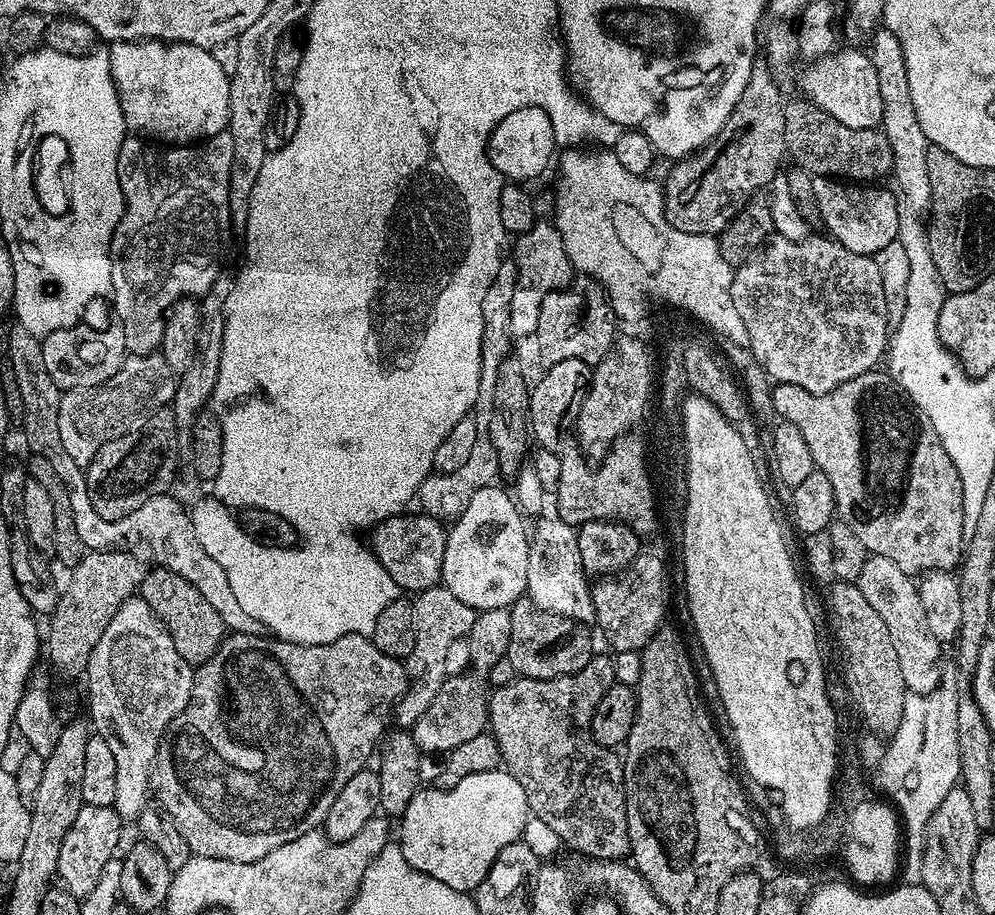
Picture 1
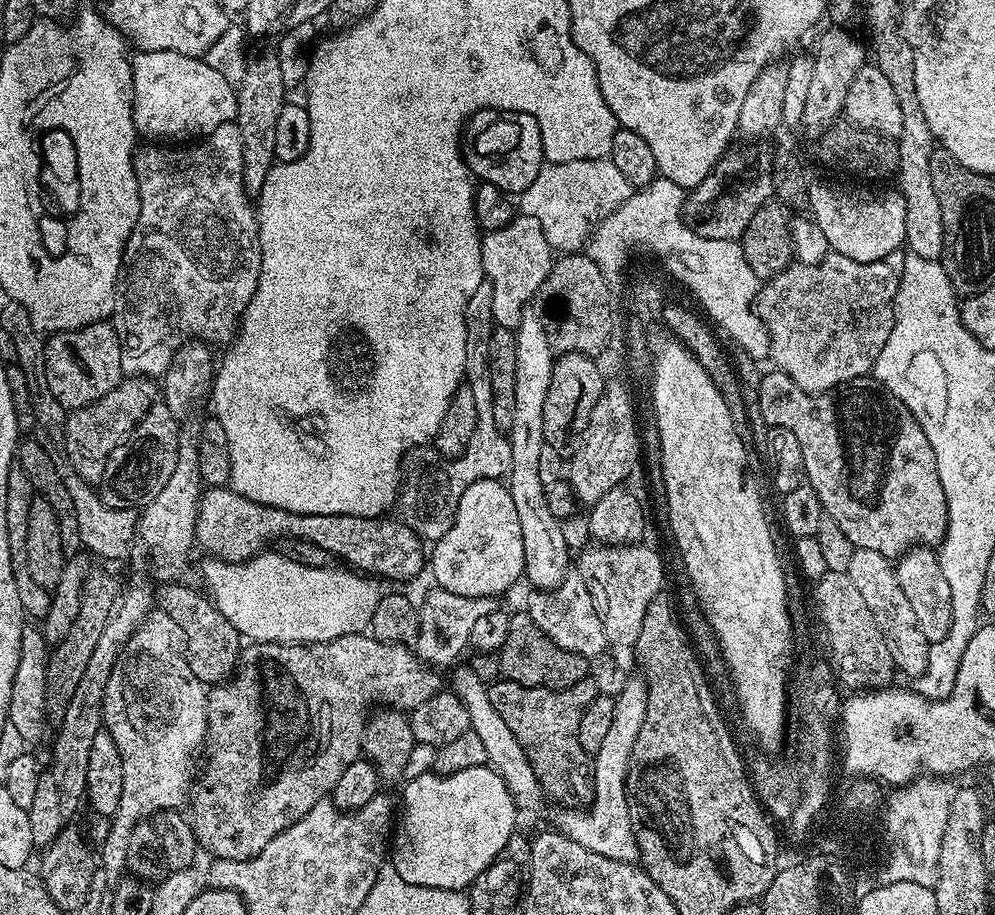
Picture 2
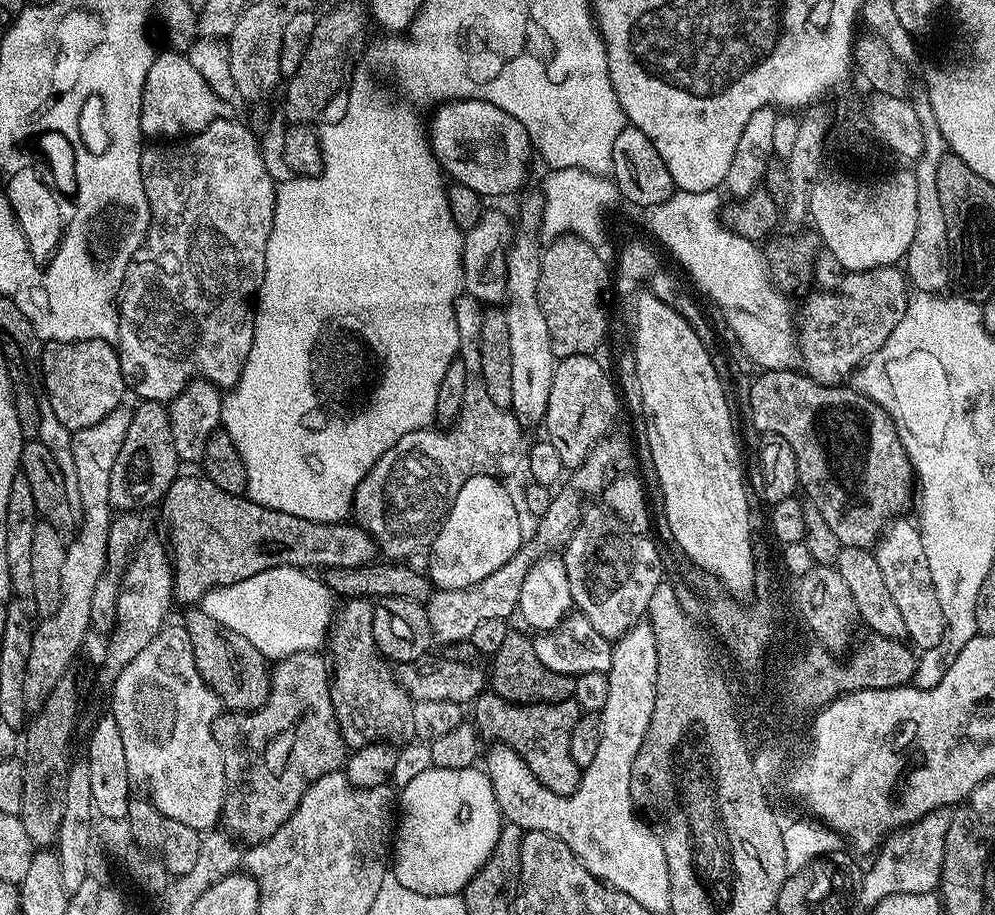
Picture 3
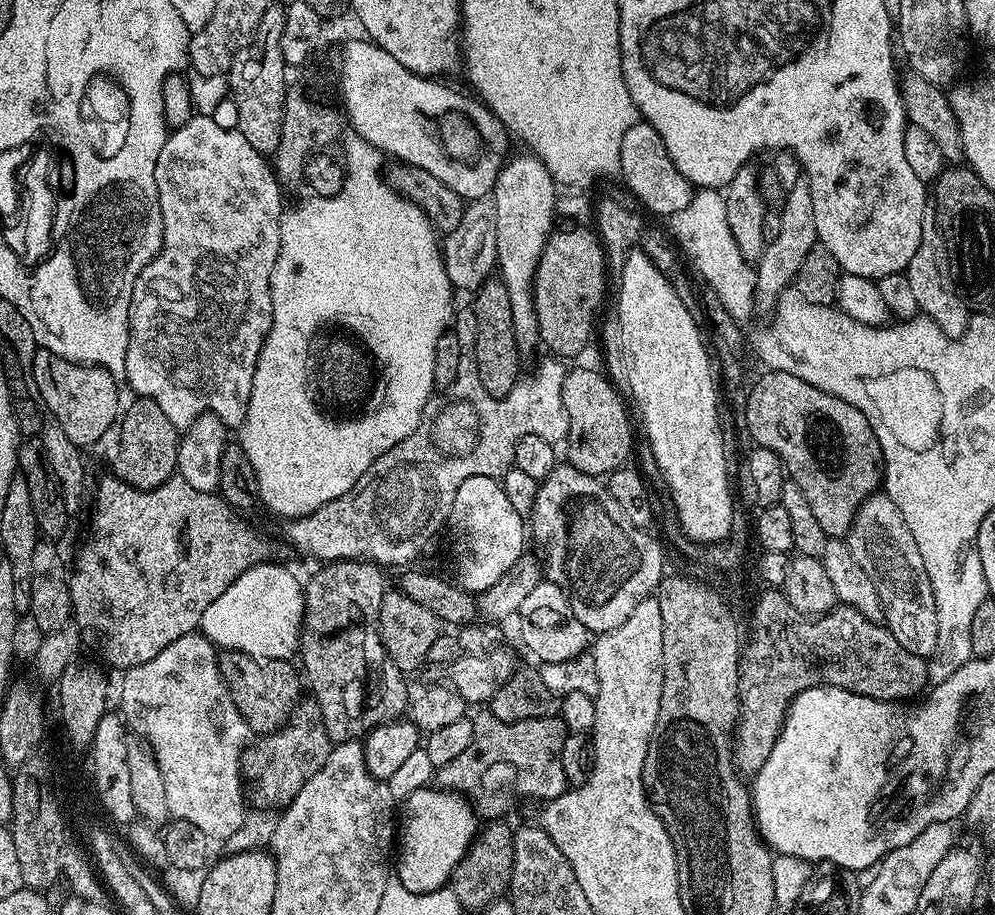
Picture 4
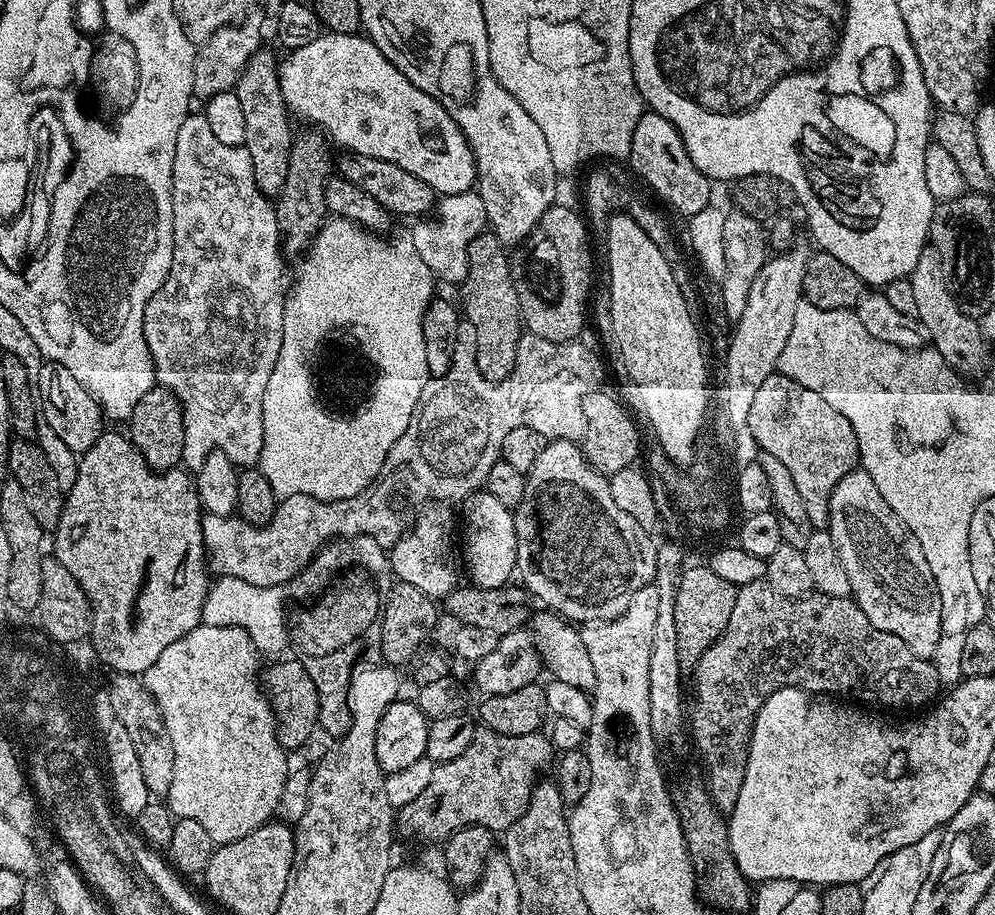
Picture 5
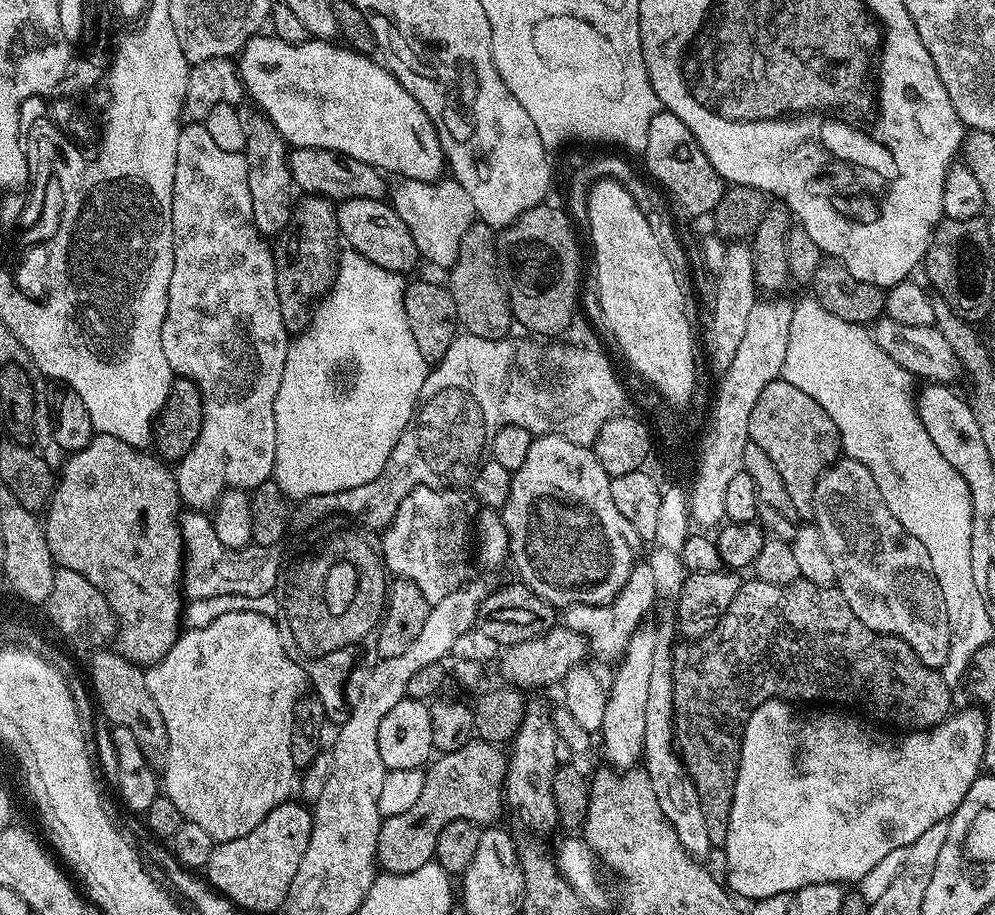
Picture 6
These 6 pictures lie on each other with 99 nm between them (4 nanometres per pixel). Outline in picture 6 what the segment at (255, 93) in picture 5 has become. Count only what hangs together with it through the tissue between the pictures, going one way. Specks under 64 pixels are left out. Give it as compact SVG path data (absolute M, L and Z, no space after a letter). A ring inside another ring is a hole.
M267 118L259 119L247 125L248 141L243 151L246 158L246 182L250 182L254 226L261 236L276 238L286 230L294 207L294 185L288 165L290 145Z

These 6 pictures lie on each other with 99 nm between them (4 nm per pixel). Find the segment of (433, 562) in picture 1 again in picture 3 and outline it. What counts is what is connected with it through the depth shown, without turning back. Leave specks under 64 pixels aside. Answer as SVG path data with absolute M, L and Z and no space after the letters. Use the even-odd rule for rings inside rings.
M177 475L176 481L164 496L162 509L168 519L168 532L172 535L172 590L177 601L192 606L212 588L225 588L228 584L254 578L254 574L268 568L298 568L323 570L330 567L358 567L371 564L377 559L378 549L372 535L355 522L332 522L297 518L286 514L282 508L264 508L248 499L247 495L226 494L210 482L207 476Z

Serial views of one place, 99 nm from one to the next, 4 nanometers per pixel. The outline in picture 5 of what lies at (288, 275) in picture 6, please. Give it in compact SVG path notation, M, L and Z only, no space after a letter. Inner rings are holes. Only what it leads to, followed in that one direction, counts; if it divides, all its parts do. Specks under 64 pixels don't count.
M304 130L292 141L290 166L286 170L286 182L282 184L280 195L275 197L274 207L278 218L280 242L285 257L303 257L312 247L312 241L326 223L329 215L324 187L330 177L328 171L328 148L326 136L320 130Z

